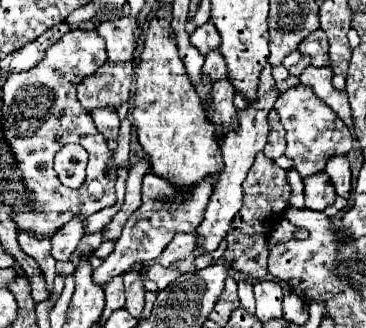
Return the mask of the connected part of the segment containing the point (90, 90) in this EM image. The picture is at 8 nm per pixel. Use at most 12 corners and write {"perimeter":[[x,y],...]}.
{"perimeter":[[133,68],[87,76],[77,98],[87,112],[129,102]]}

